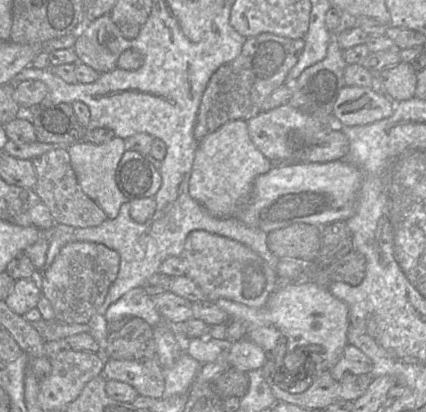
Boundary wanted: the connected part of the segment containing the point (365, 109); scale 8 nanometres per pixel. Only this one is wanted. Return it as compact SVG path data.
M345 85L334 103L333 116L344 126L366 125L391 116L398 104L371 87Z

